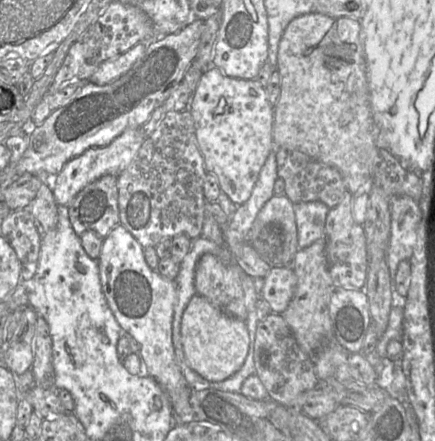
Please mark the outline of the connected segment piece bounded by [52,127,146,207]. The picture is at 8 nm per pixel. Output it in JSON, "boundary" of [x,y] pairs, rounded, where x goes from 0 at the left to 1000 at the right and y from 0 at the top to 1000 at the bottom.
{"boundary":[[[326,288],[292,293],[246,331],[200,338],[156,365],[120,406],[120,438],[131,465],[156,469],[189,429],[241,397],[271,401],[313,356],[333,315]]]}

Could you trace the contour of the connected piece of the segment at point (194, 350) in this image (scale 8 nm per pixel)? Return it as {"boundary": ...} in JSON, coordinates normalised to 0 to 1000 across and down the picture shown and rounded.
{"boundary":[[[448,667],[421,707],[416,773],[437,834],[476,864],[501,866],[531,855],[559,830],[575,766],[566,728],[515,710],[469,671]]]}

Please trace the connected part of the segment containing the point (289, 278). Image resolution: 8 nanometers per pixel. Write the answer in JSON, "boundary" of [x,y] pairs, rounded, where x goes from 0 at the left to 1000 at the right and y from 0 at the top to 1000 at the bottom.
{"boundary":[[[623,603],[598,673],[616,685],[625,710],[646,712],[671,680],[680,644],[683,628],[669,603]]]}

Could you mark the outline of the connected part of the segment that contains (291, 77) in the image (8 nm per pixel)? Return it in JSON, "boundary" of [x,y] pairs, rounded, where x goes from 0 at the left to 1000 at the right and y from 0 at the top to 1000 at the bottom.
{"boundary":[[[729,27],[676,41],[641,98],[637,159],[646,175],[646,209],[630,243],[632,336],[687,340],[772,381],[809,442],[841,433],[864,345],[869,336],[887,333],[876,324],[874,295],[853,252],[828,45],[766,41]]]}

